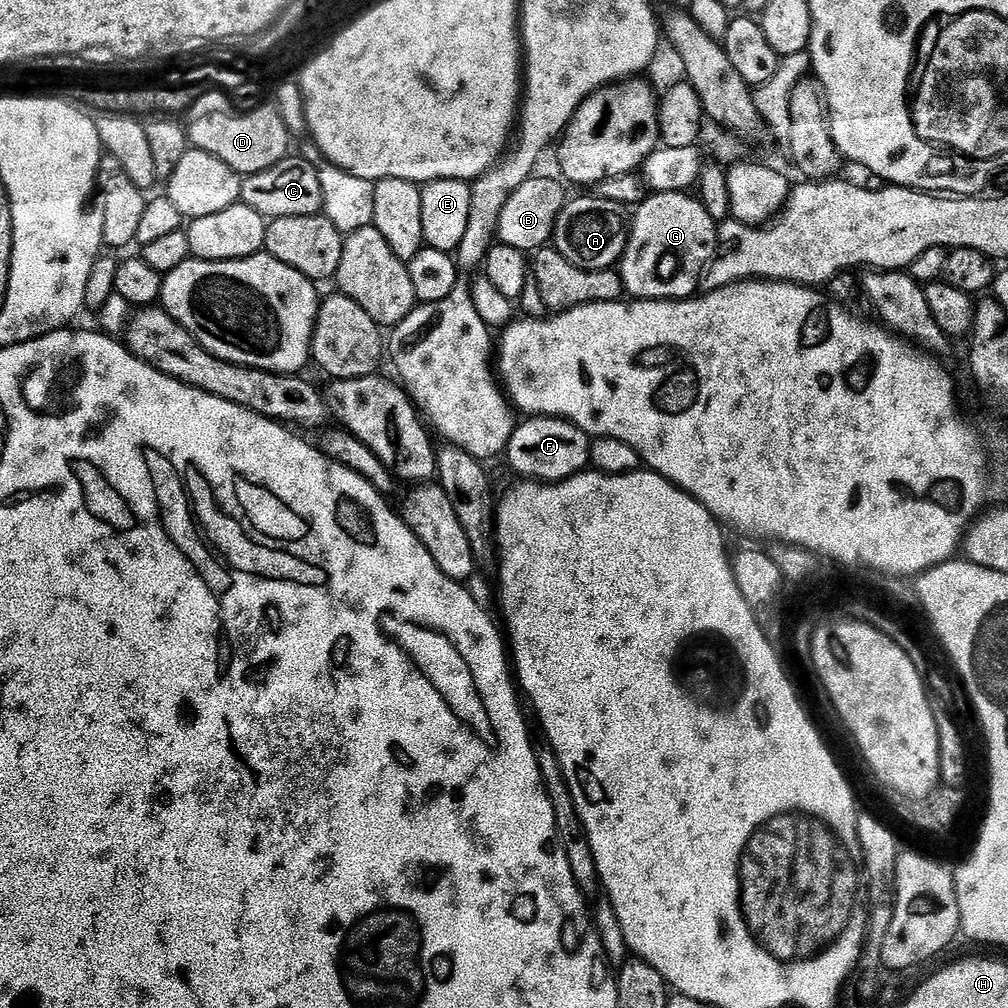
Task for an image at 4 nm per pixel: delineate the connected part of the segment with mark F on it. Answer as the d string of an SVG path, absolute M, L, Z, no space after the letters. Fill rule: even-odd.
M537 416L517 423L506 453L509 466L528 482L568 480L585 471L591 458L592 446L588 433L566 420L557 420L550 416Z

